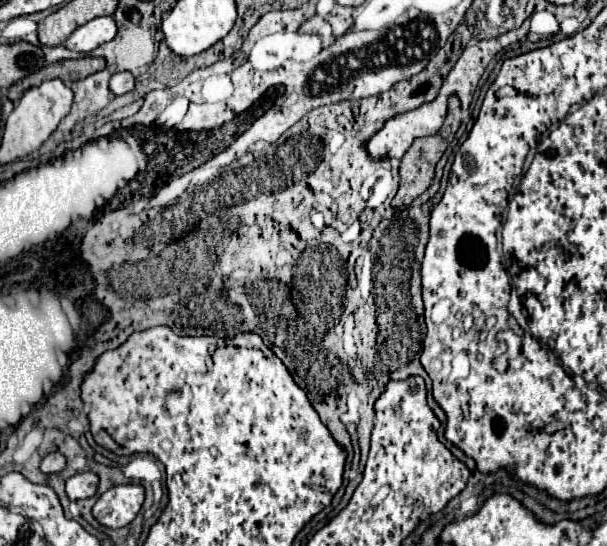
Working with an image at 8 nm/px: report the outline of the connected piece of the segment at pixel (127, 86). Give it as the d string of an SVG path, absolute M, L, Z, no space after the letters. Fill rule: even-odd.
M116 72L110 80L110 90L116 96L132 92L134 90L134 76L130 72Z

